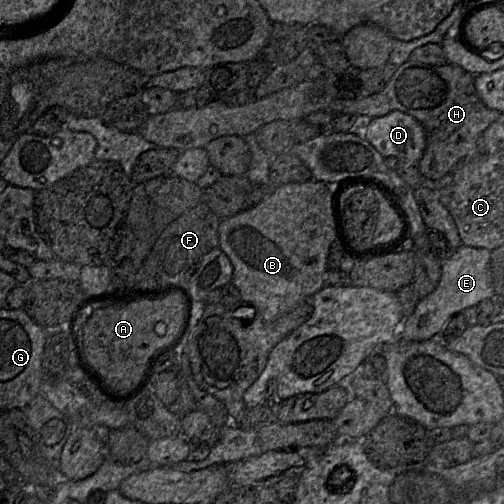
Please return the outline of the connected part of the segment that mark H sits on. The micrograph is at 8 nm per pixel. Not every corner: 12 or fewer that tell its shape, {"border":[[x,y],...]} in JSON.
{"border":[[408,60],[382,91],[335,99],[335,116],[413,116],[417,167],[435,182],[484,153],[502,115],[452,63]]}

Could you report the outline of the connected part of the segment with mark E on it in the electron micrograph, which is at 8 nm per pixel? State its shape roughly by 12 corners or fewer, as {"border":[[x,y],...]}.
{"border":[[461,245],[399,338],[437,339],[445,323],[495,294],[491,251]]}

